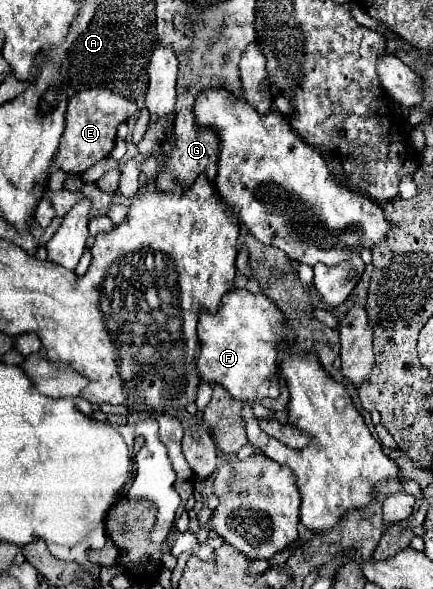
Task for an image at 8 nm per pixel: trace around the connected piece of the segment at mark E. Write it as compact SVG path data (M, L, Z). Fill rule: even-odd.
M89 88L77 92L67 106L65 114L65 132L57 150L57 164L63 172L69 174L83 174L89 166L109 156L115 146L117 126L131 118L137 112L133 100L127 100L111 90L105 88Z

